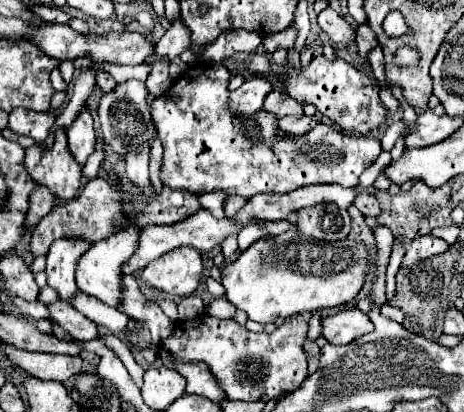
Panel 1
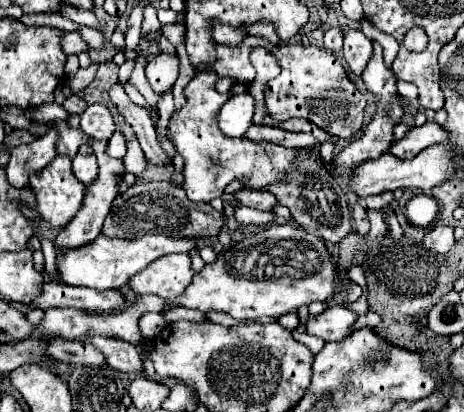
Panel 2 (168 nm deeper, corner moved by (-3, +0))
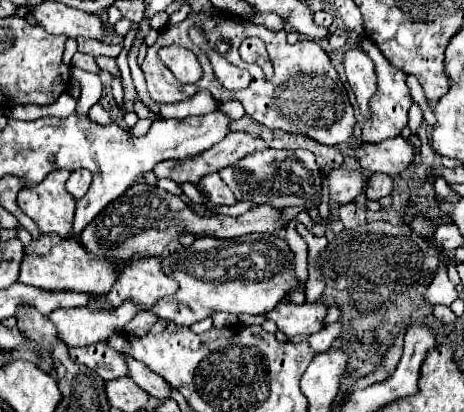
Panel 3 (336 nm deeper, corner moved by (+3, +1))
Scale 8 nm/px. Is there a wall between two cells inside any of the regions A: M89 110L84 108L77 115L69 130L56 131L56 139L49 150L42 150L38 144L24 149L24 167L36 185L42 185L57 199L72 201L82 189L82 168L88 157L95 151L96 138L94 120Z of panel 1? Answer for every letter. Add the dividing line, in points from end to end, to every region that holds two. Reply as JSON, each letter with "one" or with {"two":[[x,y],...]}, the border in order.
{"A":{"two":[[66,130],[68,150],[74,161],[81,168]]}}

